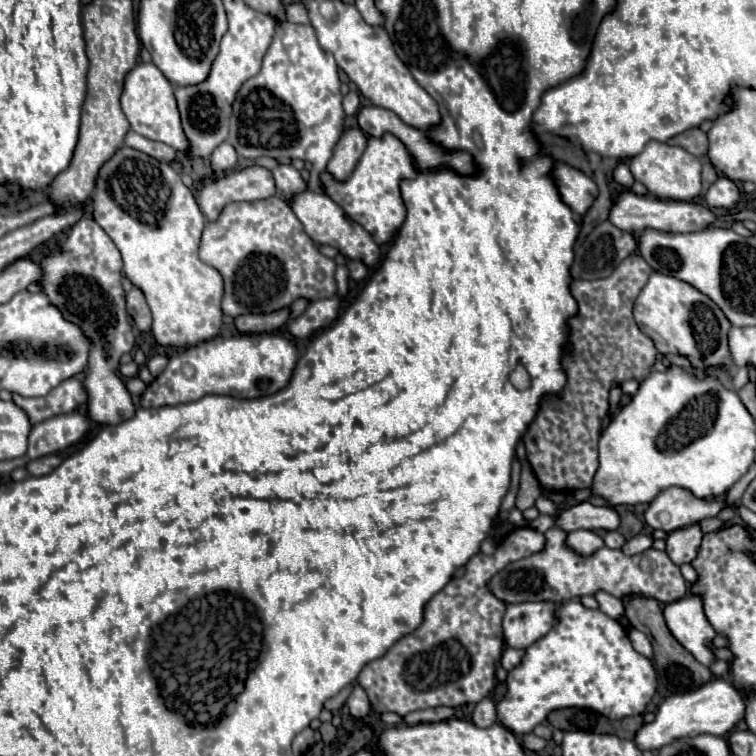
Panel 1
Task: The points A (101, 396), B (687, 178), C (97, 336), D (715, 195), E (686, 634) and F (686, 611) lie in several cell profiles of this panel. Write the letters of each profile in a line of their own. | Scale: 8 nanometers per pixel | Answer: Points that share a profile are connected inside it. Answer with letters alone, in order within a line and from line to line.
A C
B
D
E F

